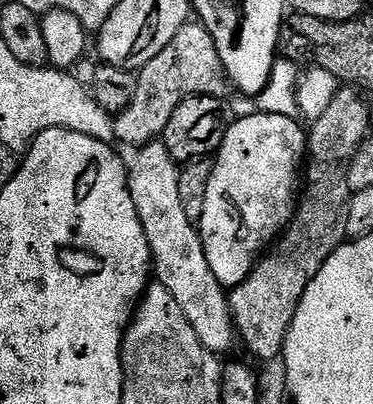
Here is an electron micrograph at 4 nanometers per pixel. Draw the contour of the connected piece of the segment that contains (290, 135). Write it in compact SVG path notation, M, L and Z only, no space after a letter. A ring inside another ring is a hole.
M256 111L254 115L243 116L228 127L211 166L205 210L197 221L205 258L209 258L209 270L213 270L213 278L217 278L217 282L227 290L236 288L245 282L245 278L249 278L268 245L290 224L295 215L297 193L301 188L301 169L305 164L308 133L298 119L261 111Z

